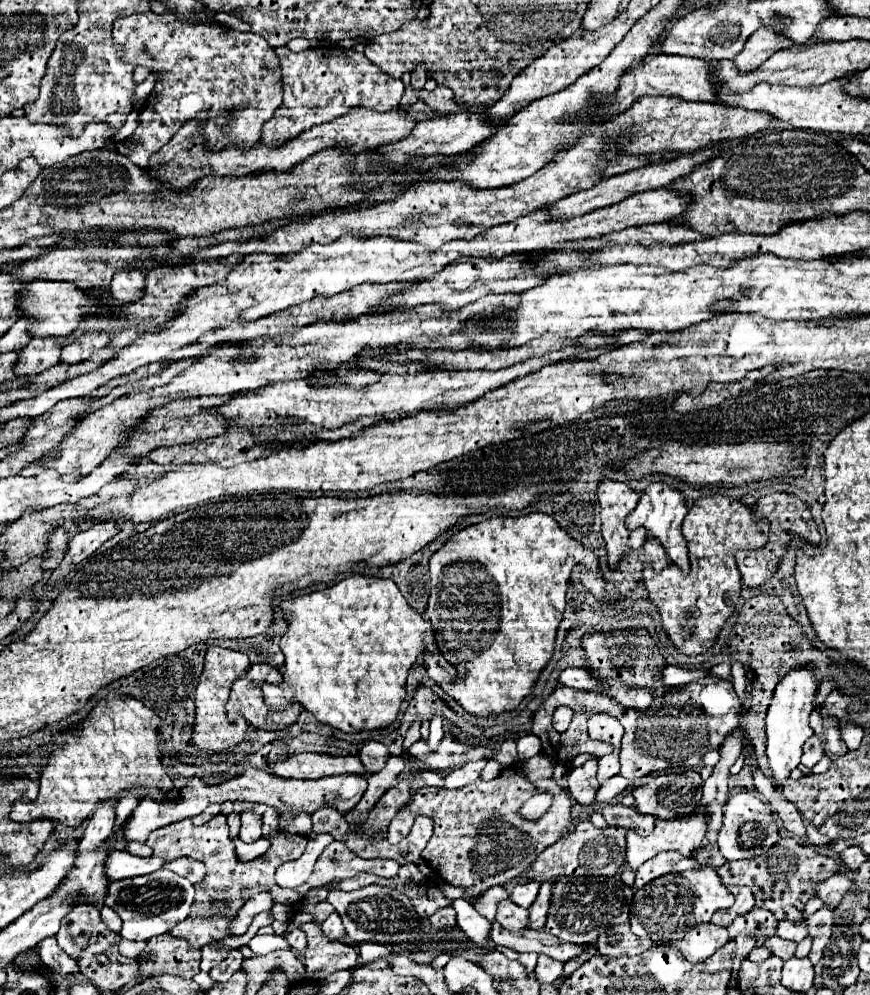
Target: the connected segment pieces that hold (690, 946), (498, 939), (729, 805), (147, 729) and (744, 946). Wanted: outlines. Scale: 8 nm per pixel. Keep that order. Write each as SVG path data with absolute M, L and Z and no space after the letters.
M701 923L699 927L691 929L687 933L687 939L675 941L675 943L665 943L665 945L675 945L683 951L687 961L699 963L713 955L717 949L721 949L725 943L729 943L731 937L725 927L713 925L713 923Z
M497 921L493 923L493 927L489 931L489 939L495 945L509 947L509 949L519 951L519 953L525 953L525 951L545 953L545 955L549 955L553 959L563 961L563 963L583 951L583 947L575 947L571 943L563 943L561 939L555 939L553 935L545 933L543 929L539 929L539 931L519 931L519 935L507 933Z
M747 793L729 795L727 803L723 805L723 827L719 829L719 837L717 837L719 851L727 861L753 859L757 855L763 855L769 847L777 843L777 839L779 839L779 827L767 803Z
M111 691L109 697L103 699L81 725L55 735L55 753L43 769L37 801L15 803L9 817L19 823L51 819L77 829L87 817L93 815L95 803L117 799L119 793L127 789L155 787L165 793L171 791L173 781L163 779L167 775L161 763L163 755L159 751L157 735L159 727L161 719L141 701L121 697L117 691Z
M737 935L735 937L735 963L733 963L733 975L737 975L741 961L751 953L751 949L755 947L755 939L745 937L745 935Z

